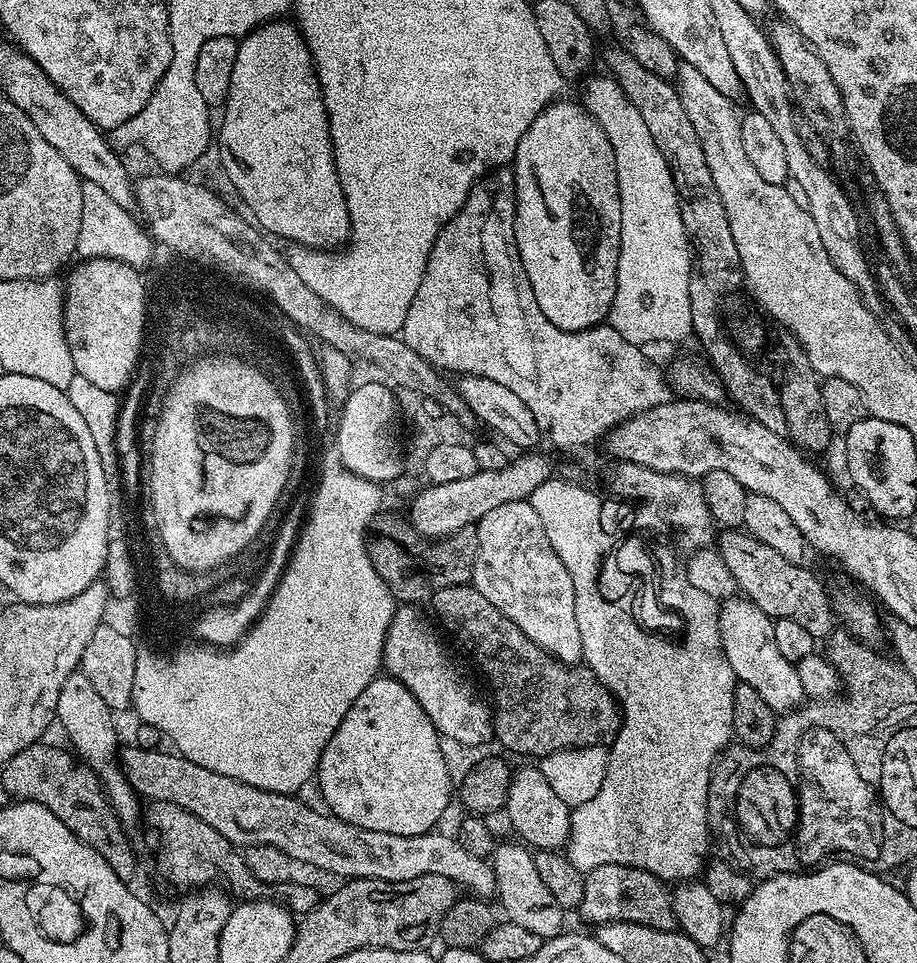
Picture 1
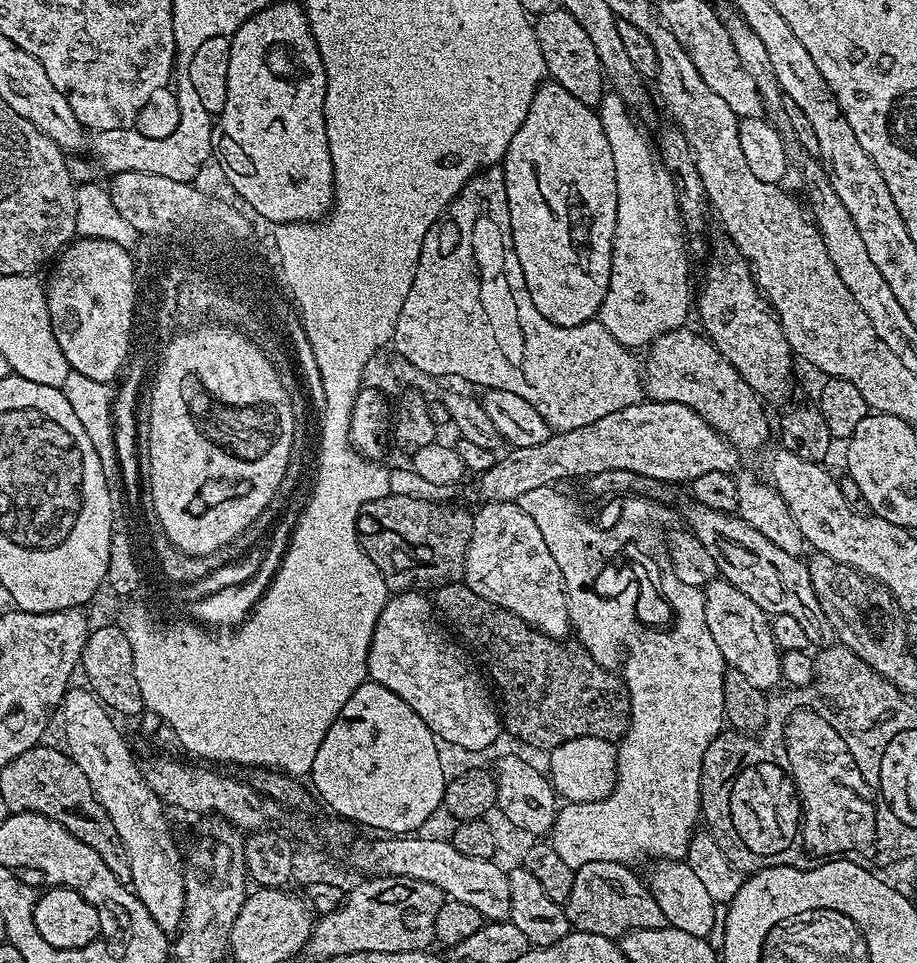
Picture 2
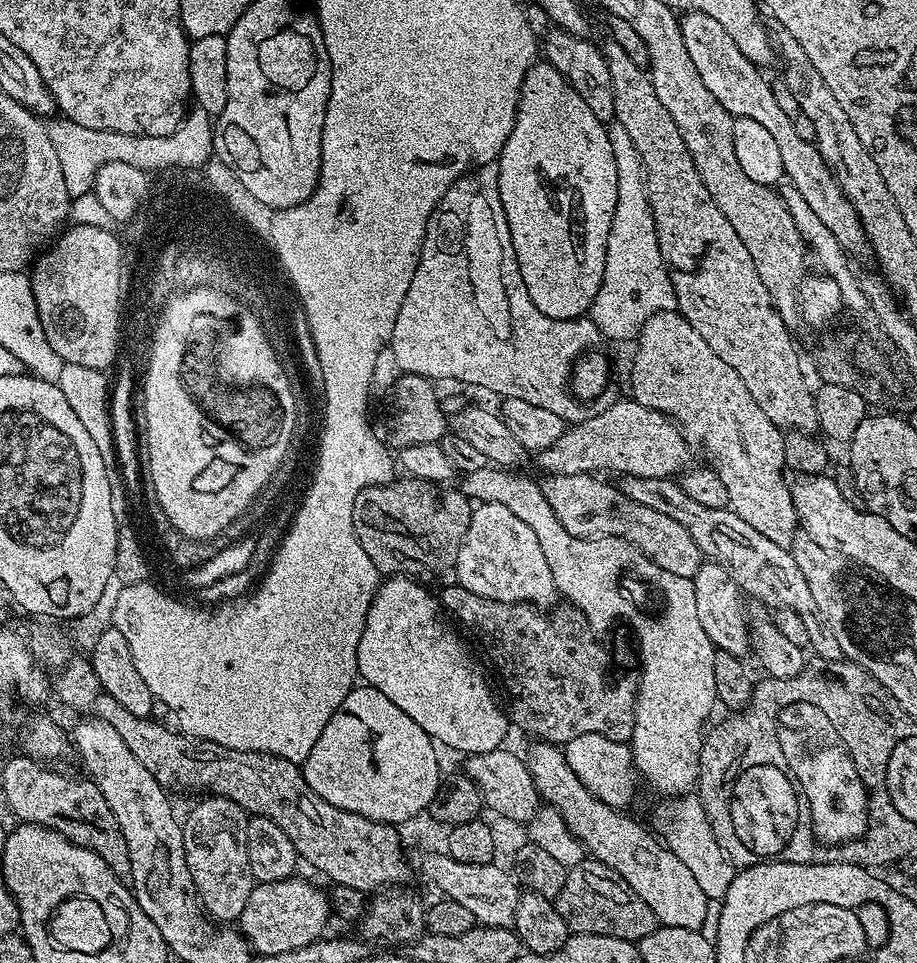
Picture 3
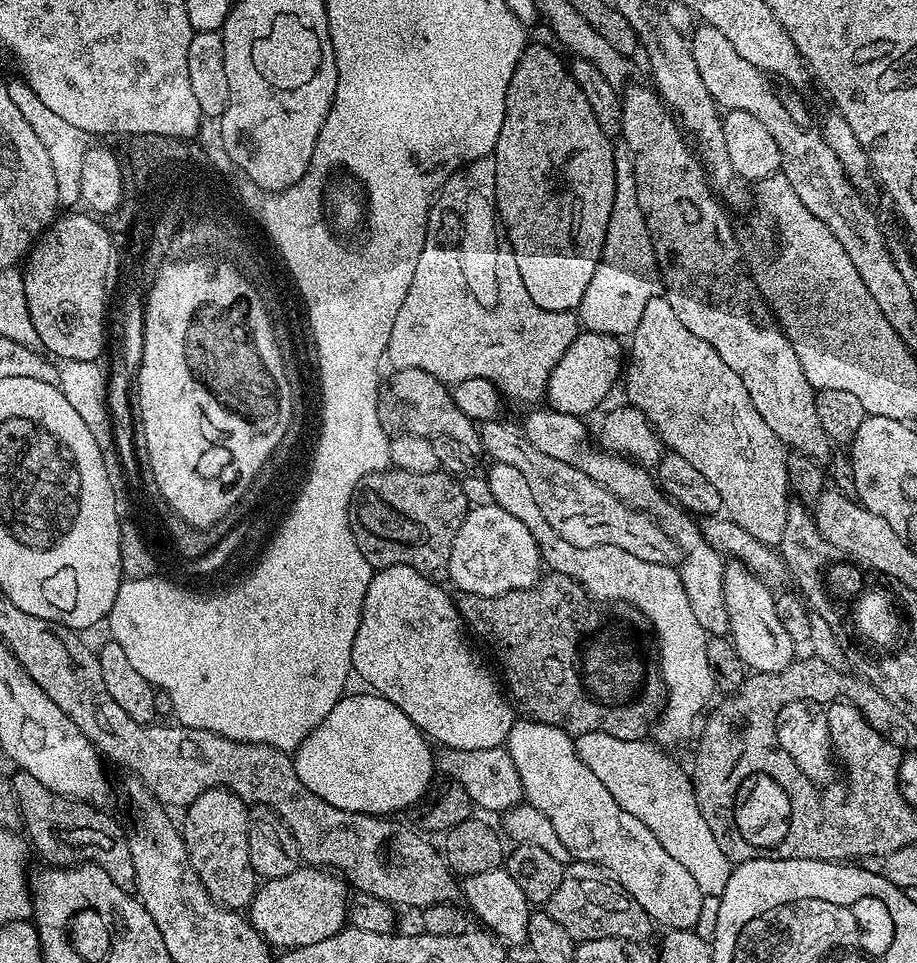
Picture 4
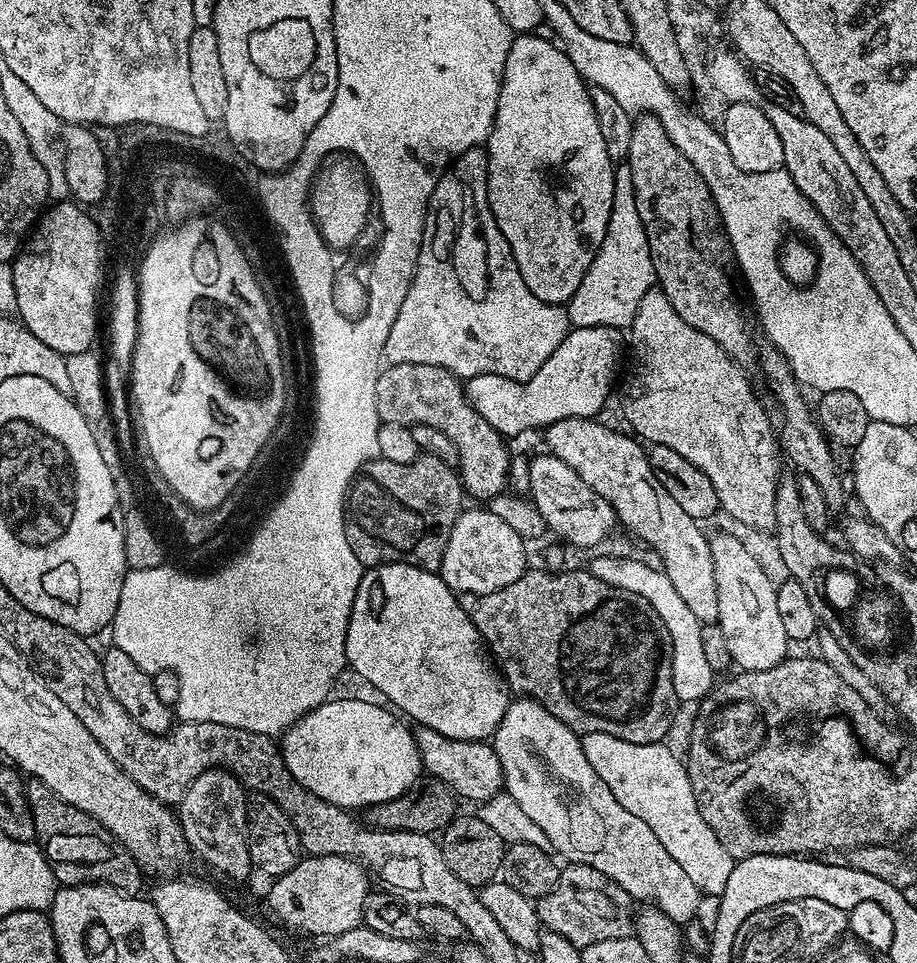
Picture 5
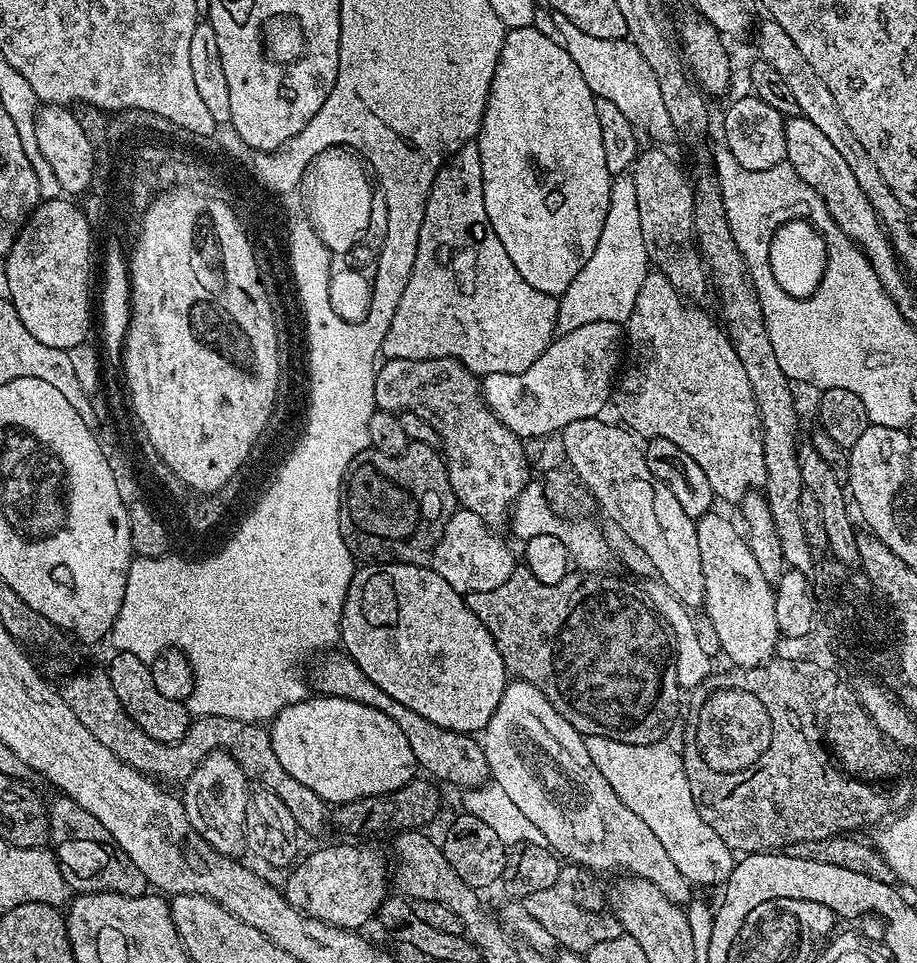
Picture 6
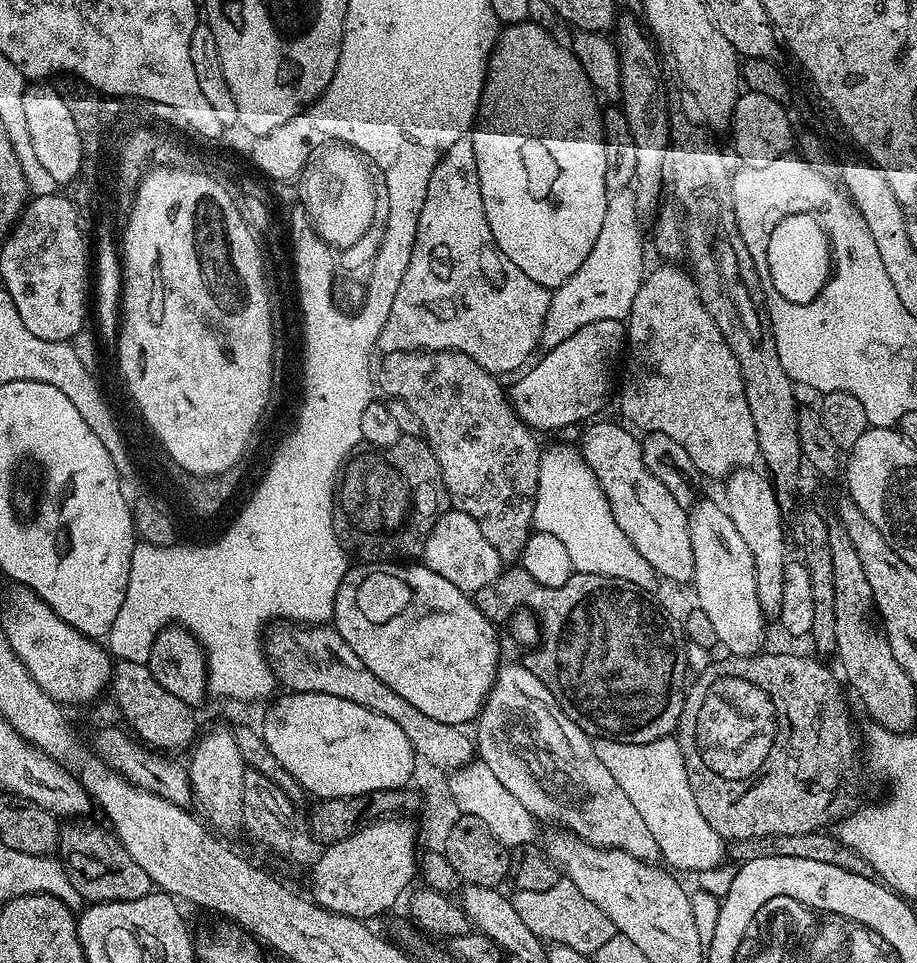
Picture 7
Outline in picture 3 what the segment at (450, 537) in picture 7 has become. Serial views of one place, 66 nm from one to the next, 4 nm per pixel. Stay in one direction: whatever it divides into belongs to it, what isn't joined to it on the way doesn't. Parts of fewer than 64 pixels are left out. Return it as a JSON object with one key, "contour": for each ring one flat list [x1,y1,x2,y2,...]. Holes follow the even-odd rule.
{"contour":[[477,503,472,509,470,526,462,538,462,544,456,555,456,583,474,594,482,594,482,598,511,604,548,606,553,603,551,600,557,599,558,596,554,577,550,574,550,567,546,563,541,547,538,546,537,535,513,511,504,505,493,503]]}

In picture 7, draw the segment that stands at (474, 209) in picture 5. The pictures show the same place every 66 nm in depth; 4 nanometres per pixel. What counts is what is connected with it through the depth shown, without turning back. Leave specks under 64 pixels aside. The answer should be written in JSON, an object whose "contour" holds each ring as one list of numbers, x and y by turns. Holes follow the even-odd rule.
{"contour":[[468,138,454,142,454,146,447,148,430,174,426,202,422,202,414,250,410,254,410,266,406,266,406,274,402,274,402,282,398,285,398,294,394,294,390,318,386,318,382,334,378,334,377,349,384,354,438,350,461,352,474,358,474,362,478,362,478,366,487,372,519,373,533,359,532,351,541,347,540,335,551,301,552,292,549,289,534,282,534,278,526,278,526,274,522,274,522,270,518,270,518,266,514,266,514,262,510,262,502,250,498,250,494,234,490,234,490,222,486,222,486,210,482,206,474,146]]}

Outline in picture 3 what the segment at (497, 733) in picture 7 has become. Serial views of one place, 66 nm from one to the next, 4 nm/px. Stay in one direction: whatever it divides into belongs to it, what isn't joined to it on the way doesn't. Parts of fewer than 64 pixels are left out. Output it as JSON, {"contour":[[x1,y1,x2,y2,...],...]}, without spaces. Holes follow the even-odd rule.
{"contour":[[536,742,533,745,528,756,526,755,526,763,534,778,534,786,538,790,540,799,545,805,558,810,558,814,564,819,568,829,584,845,585,853,591,859,598,860,607,868,615,870,628,883,630,890,634,890,634,894,638,894,638,898,642,898,642,902,646,902,646,906,650,906,650,910,654,910,657,921,663,927,698,930,706,919,709,899,706,894,702,894,702,886,698,886,698,881,695,880,694,874,690,874,688,867,683,862,678,862,676,855,651,831,648,833,638,821,631,820,630,817,624,816,628,814,611,808,606,802,596,799,596,795,581,782,578,774,574,774,574,770,570,770,563,751,557,745,543,742]]}

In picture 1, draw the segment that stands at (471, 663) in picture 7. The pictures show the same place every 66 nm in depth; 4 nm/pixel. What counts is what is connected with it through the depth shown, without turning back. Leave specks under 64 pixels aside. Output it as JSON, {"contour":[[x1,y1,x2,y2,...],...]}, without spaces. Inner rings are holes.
{"contour":[[400,606,392,616,386,630,383,671,402,682,402,686,406,686,406,690,410,690,414,698,418,698,422,710,426,710,426,718,434,722,445,741,453,740,468,748,476,748,487,740,491,741,494,736,492,714,485,697,483,700,472,689,471,682,464,677,455,658,440,641,441,633,434,627,433,621,427,615,424,617,416,608,419,607]]}

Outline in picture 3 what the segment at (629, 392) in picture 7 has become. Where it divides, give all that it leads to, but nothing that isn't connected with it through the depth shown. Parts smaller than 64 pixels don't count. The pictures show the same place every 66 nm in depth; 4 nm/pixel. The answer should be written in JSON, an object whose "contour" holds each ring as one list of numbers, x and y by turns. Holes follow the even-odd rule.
{"contour":[[676,310,659,312,648,319,634,347,636,357,632,360,631,399,675,420,684,441,690,446,696,447,697,444,708,459,705,461,722,478,729,494,728,508,778,546,791,549,799,520,794,510,789,477,784,477,784,432,766,418,750,390,746,390,742,378,738,378,734,366,726,366,726,362,706,346,702,334,698,334,698,330,694,330,694,326,690,326,690,322,686,322,686,318]]}

